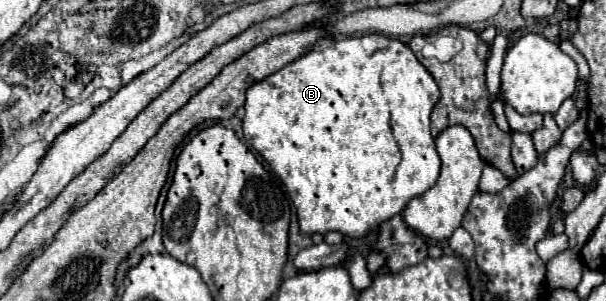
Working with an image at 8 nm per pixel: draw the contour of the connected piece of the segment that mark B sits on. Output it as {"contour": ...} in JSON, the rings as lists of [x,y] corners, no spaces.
{"contour":[[[371,33],[365,37],[349,37],[349,39],[335,41],[327,49],[313,49],[313,51],[301,55],[299,59],[295,59],[293,63],[285,65],[283,69],[275,71],[273,75],[251,83],[251,87],[247,89],[245,105],[243,105],[245,107],[243,133],[245,133],[245,139],[253,145],[253,149],[263,155],[263,159],[271,165],[271,169],[281,177],[283,185],[287,187],[287,193],[297,209],[299,227],[301,227],[303,235],[315,235],[315,233],[325,235],[329,231],[337,231],[345,237],[361,239],[367,233],[375,231],[379,227],[379,223],[399,215],[413,197],[419,197],[421,193],[425,193],[427,189],[431,189],[435,185],[435,181],[439,177],[441,159],[437,155],[435,141],[431,135],[429,115],[437,101],[439,101],[439,87],[433,81],[433,77],[429,75],[429,71],[413,55],[413,51],[397,39],[391,39],[391,37],[385,37],[379,33]]]}

